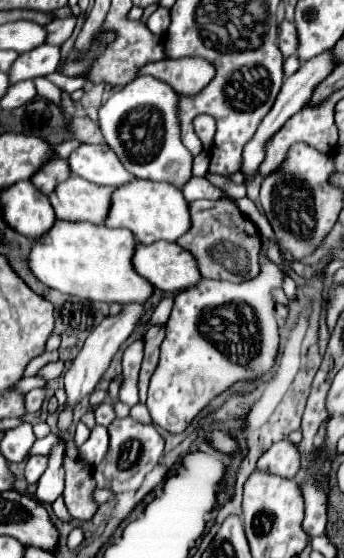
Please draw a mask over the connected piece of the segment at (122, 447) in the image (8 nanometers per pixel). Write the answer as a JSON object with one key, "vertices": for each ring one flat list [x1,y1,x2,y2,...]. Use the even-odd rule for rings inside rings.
{"vertices":[[131,416,127,418,115,418,109,424,109,436,111,436,111,444,109,444,109,452,105,456,105,460,95,468,93,478,97,482,97,488,107,486,109,490,113,490,113,494,123,494,123,492,135,492,141,488,145,476,157,466,161,454,163,454,163,438,157,432,155,426,147,426,147,424,139,424,137,420,133,420]]}

